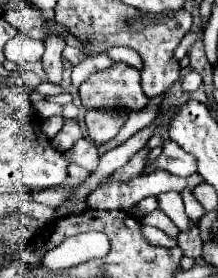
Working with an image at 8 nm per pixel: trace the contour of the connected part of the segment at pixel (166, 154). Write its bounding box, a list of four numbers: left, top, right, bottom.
[150,139,196,177]

